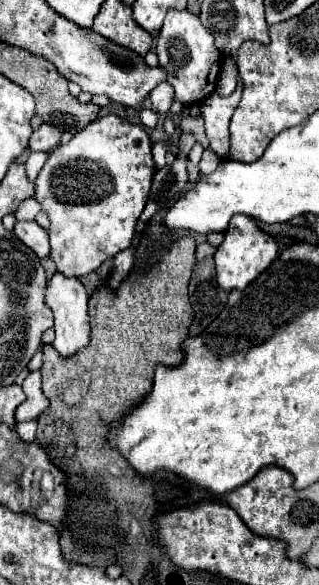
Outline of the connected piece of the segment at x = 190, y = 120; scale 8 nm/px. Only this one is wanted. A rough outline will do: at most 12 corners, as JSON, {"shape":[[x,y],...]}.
{"shape":[[180,115],[180,129],[196,137],[202,147],[208,147],[202,117]]}

